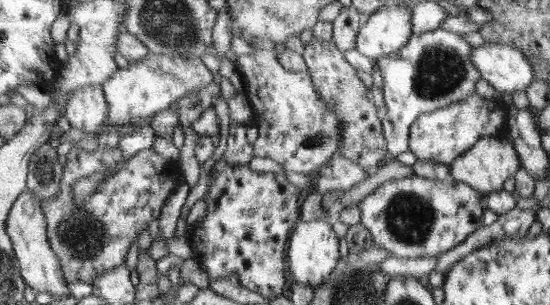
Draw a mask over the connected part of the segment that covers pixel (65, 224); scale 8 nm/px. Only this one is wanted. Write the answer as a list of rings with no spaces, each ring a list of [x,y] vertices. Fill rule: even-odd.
[[[119,147],[96,148],[87,152],[81,148],[73,148],[68,152],[68,158],[63,172],[60,192],[44,199],[42,208],[48,221],[48,234],[51,245],[61,259],[62,269],[65,271],[67,283],[93,283],[113,269],[124,265],[128,256],[128,250],[132,244],[139,244],[139,236],[145,228],[155,229],[157,218],[162,214],[162,208],[166,206],[168,196],[176,190],[179,178],[181,178],[179,164],[170,164],[170,160],[161,155],[154,148],[138,151],[132,158],[125,158],[125,153]],[[110,169],[111,174],[103,180],[94,194],[91,194],[80,207],[75,206],[73,198],[73,184],[81,178],[86,178],[92,173]]]

